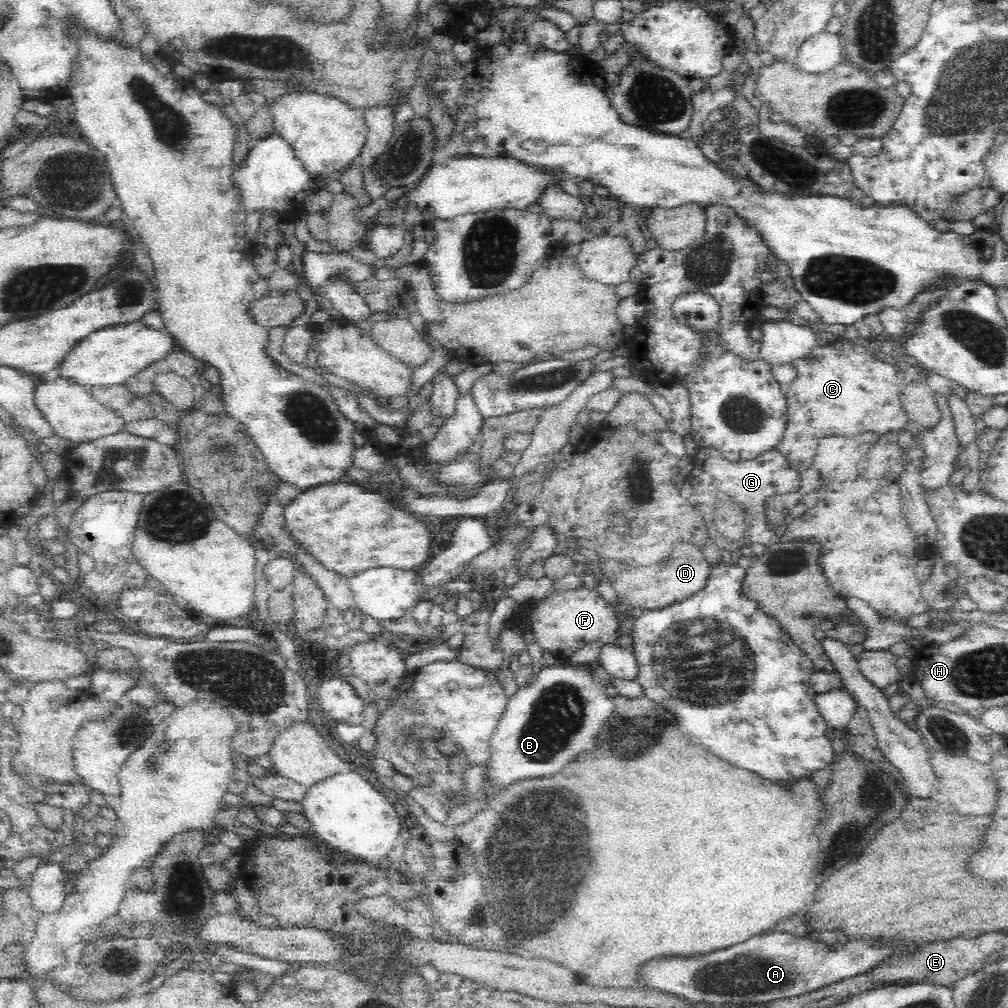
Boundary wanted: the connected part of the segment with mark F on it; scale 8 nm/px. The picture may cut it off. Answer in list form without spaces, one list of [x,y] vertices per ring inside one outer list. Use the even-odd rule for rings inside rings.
[[[581,587],[562,592],[550,591],[541,601],[518,606],[510,621],[514,621],[522,632],[530,632],[546,656],[561,660],[598,638],[602,644],[615,644],[620,638],[620,618],[616,609],[617,606],[606,602],[597,590]]]

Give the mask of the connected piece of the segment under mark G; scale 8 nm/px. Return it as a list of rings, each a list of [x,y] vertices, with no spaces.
[[[700,447],[698,453],[693,457],[693,468],[685,476],[685,480],[690,482],[692,493],[687,501],[694,507],[706,522],[714,516],[713,502],[714,494],[718,491],[726,492],[734,497],[736,501],[744,503],[747,510],[755,516],[751,521],[750,537],[740,542],[740,546],[750,547],[753,544],[765,545],[765,547],[778,543],[787,530],[787,521],[782,524],[771,526],[769,516],[766,515],[766,500],[788,494],[788,492],[798,492],[800,488],[800,473],[790,466],[790,461],[778,450],[770,450],[754,460],[740,460],[740,462],[728,462],[715,448]]]

